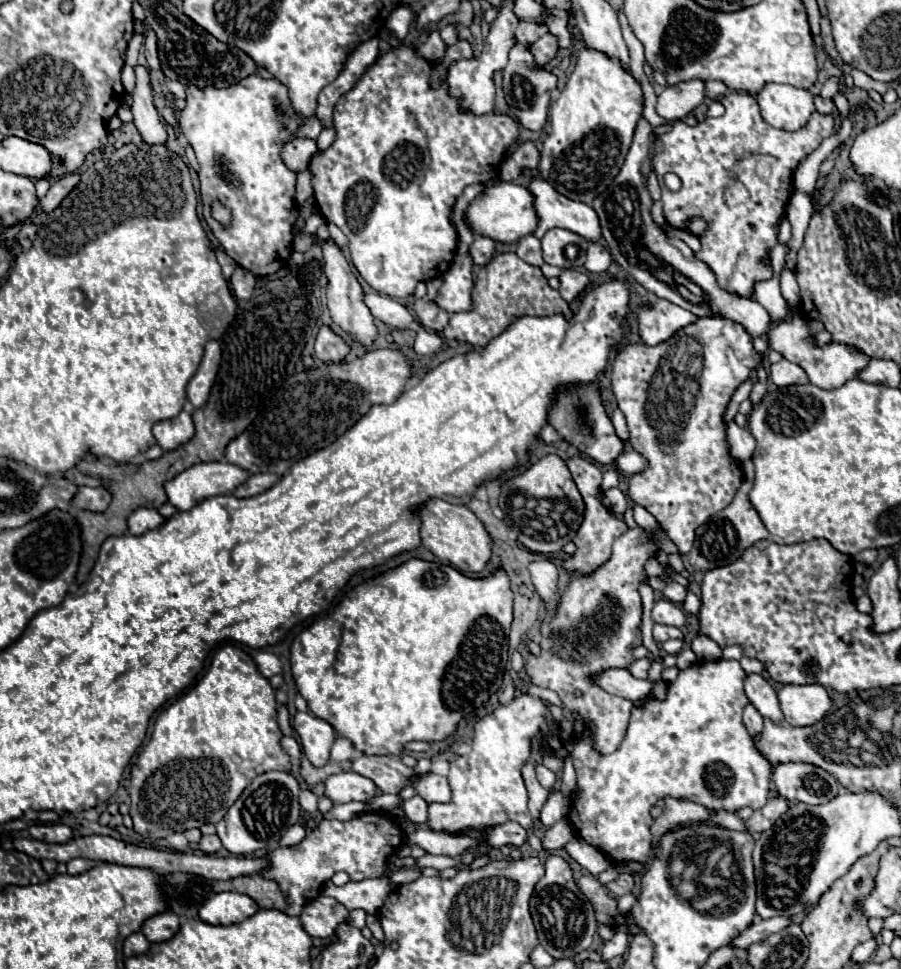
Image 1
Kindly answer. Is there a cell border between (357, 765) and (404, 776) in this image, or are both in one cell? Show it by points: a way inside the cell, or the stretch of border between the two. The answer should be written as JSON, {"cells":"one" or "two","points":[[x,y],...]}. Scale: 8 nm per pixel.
{"cells":"one","points":[[368,762],[395,774]]}

